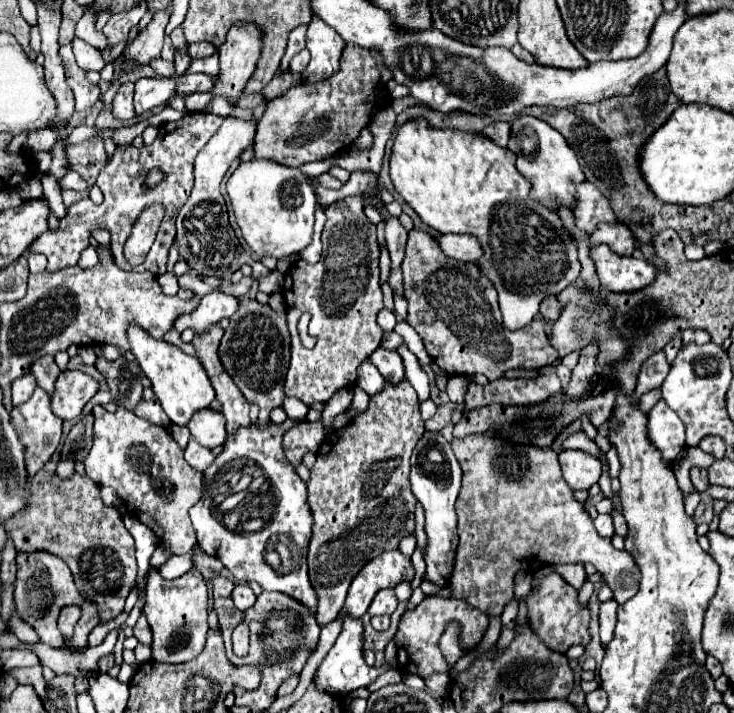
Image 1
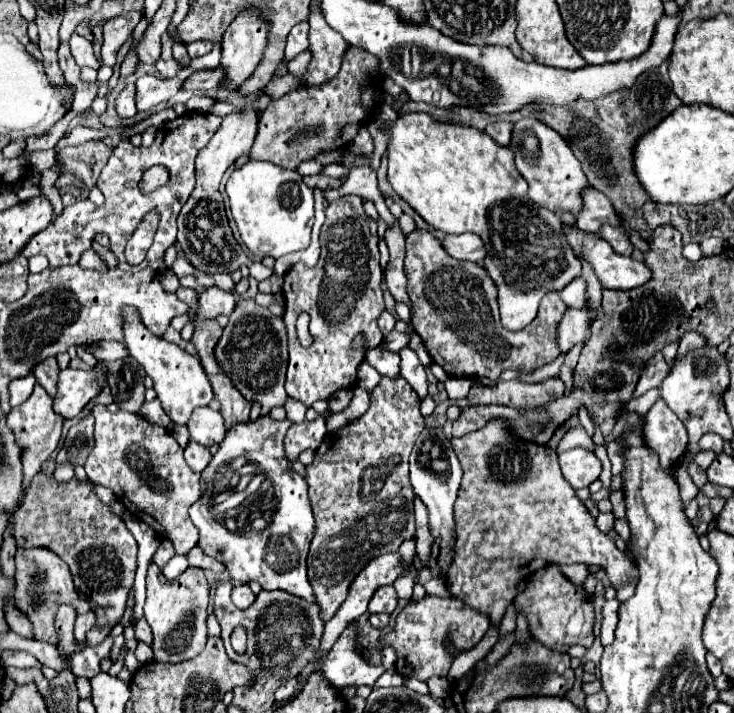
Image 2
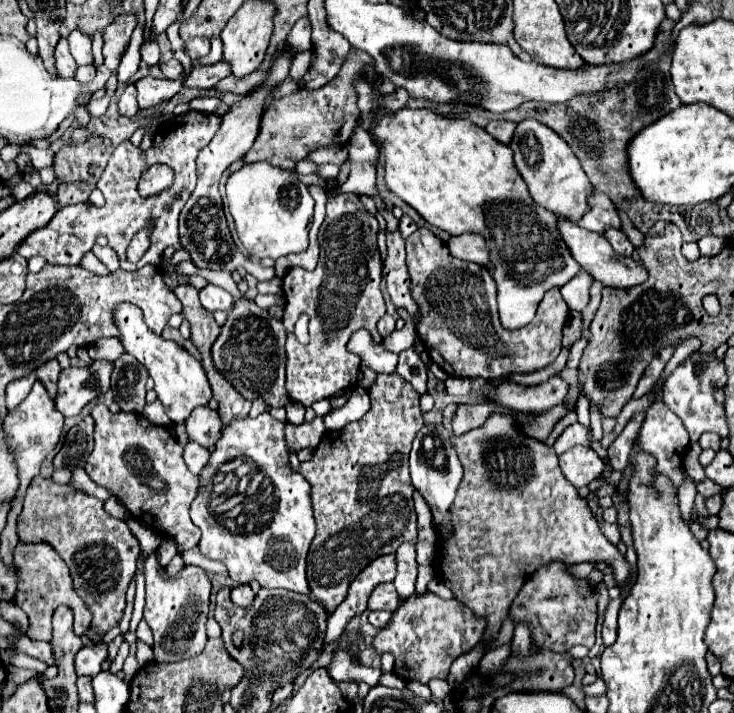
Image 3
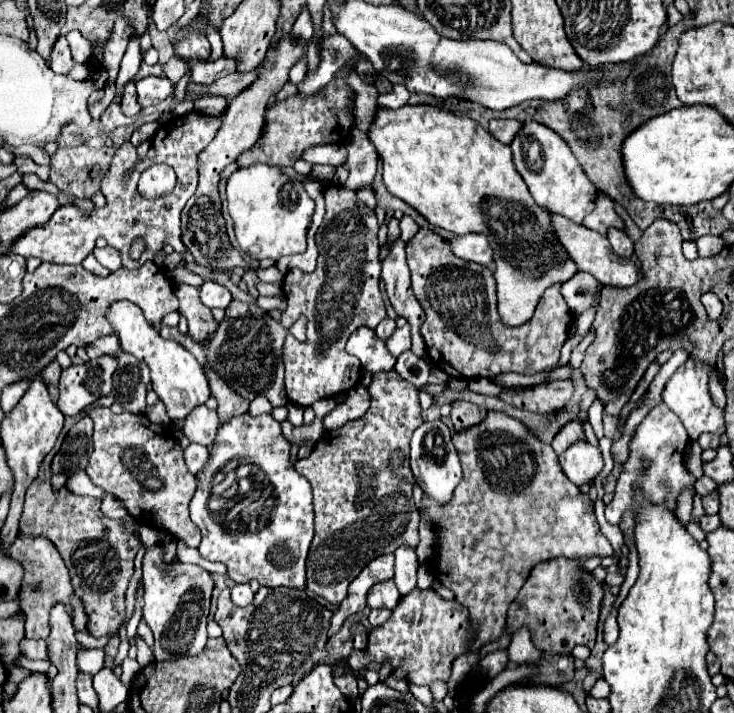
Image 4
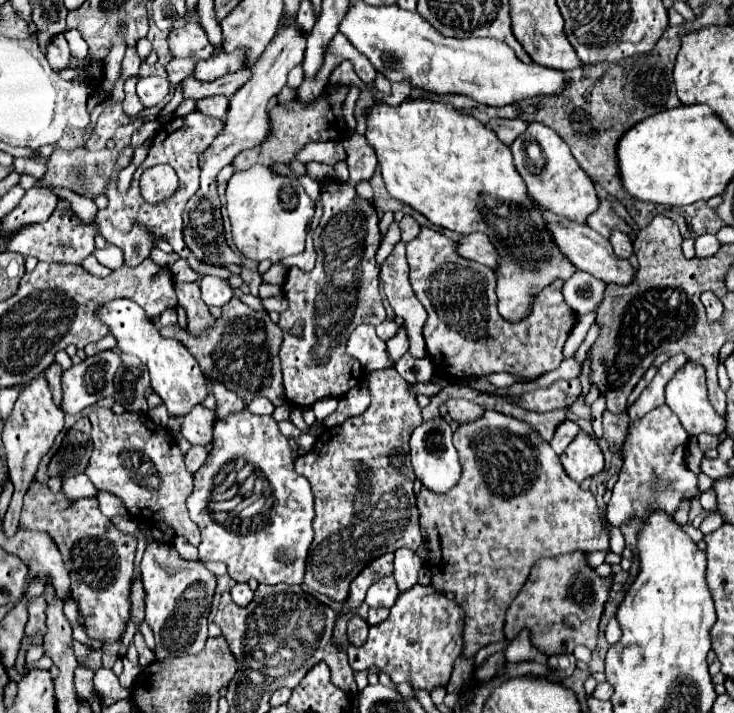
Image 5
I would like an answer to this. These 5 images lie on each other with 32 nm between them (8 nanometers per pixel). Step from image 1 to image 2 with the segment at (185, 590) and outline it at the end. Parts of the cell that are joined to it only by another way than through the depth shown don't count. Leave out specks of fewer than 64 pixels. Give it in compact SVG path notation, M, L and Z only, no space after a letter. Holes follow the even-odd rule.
M150 564L146 576L146 604L144 616L152 628L154 660L156 662L184 662L202 652L206 644L206 612L208 582L200 568L188 568L178 580L166 580L156 564Z

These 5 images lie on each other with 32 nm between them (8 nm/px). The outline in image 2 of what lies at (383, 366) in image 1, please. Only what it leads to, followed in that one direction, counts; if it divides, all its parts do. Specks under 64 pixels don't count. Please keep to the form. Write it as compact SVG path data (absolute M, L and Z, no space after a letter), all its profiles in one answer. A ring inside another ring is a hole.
M374 348L372 352L368 352L366 360L386 378L400 376L400 356L396 352L390 352L386 348Z

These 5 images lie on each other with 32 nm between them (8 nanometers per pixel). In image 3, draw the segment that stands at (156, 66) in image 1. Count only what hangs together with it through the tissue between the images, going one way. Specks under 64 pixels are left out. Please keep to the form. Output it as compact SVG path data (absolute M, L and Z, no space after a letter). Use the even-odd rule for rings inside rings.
M172 58L172 60L168 60L168 62L160 62L158 64L160 66L160 70L162 70L162 76L164 78L170 78L170 80L174 80L174 78L178 78L180 74L182 74L182 64L176 60L176 58Z

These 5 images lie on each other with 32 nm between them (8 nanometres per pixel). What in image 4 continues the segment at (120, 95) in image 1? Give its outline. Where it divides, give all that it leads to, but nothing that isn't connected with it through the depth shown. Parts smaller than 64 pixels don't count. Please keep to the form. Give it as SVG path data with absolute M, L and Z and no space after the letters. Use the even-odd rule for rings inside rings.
M128 82L124 86L124 96L120 100L120 106L122 106L122 112L126 116L136 116L140 112L140 104L136 100L136 86L134 86L134 82Z

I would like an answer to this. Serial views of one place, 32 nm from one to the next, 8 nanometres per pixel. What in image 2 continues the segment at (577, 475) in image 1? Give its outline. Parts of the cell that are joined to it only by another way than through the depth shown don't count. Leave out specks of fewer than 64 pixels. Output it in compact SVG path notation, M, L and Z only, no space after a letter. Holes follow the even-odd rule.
M574 448L574 450L562 452L562 454L558 454L558 458L560 458L562 474L574 490L588 488L600 476L600 470L602 470L600 460L584 448Z

